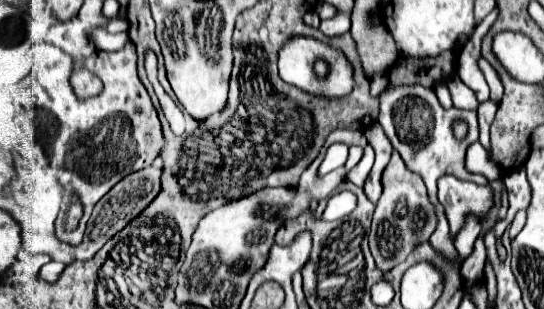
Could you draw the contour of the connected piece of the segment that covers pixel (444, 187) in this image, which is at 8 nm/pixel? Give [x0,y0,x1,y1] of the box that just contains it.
[438,174,492,236]

